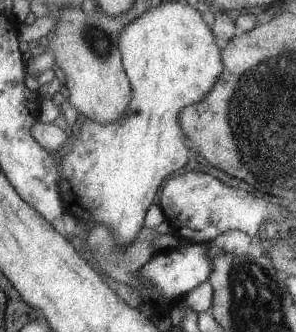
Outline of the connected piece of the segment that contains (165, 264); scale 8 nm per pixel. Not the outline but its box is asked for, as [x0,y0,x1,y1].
[140,243,212,307]

